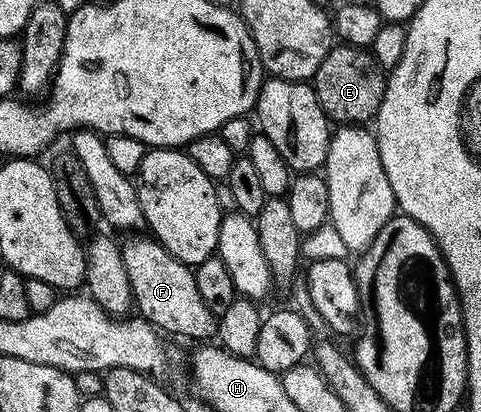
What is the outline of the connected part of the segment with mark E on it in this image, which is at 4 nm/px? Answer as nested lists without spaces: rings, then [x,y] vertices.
[[[341,43],[333,45],[326,59],[322,60],[318,72],[312,79],[312,85],[319,103],[322,104],[324,114],[333,123],[361,125],[369,123],[381,106],[385,98],[387,73],[377,64],[369,49]]]

